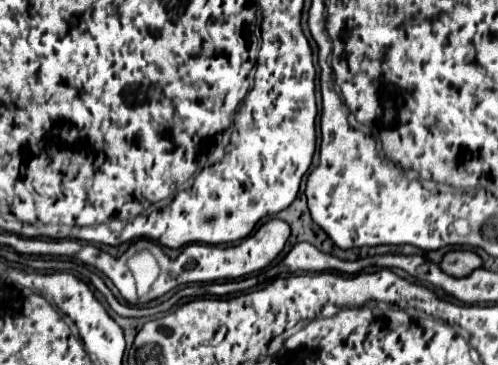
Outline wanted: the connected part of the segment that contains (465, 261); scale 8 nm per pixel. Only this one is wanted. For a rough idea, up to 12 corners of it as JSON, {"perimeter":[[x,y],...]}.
{"perimeter":[[464,249],[446,253],[440,269],[468,277],[482,267],[482,257]]}

